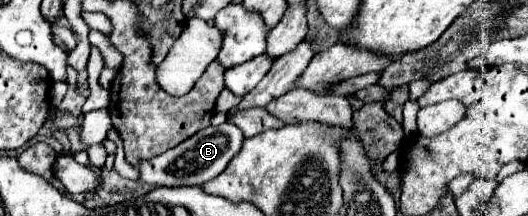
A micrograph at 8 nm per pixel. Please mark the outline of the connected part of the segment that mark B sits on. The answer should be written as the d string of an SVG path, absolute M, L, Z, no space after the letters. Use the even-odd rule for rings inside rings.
M221 123L219 127L207 127L207 129L197 131L185 143L179 143L177 147L165 151L159 157L141 161L137 169L141 171L141 179L155 187L159 187L159 185L165 185L165 187L201 185L201 183L207 183L209 179L217 177L229 165L229 161L239 153L243 139L245 137L237 125Z

